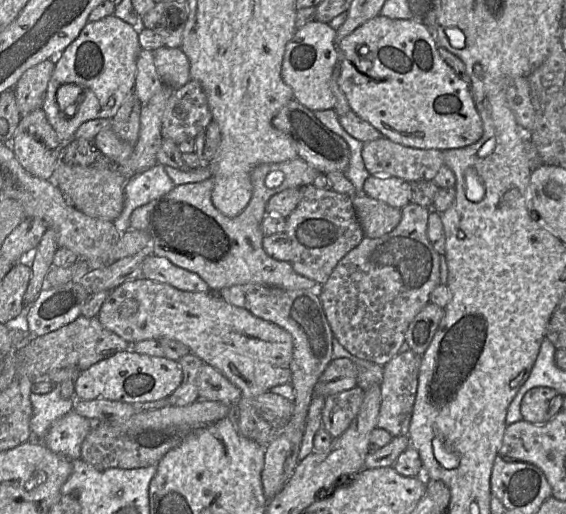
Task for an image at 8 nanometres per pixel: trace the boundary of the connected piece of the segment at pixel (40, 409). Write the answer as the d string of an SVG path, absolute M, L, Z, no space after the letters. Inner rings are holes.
M60 383L46 394L31 393L33 414L30 420L31 440L43 440L51 426L62 416L74 409L76 397L63 398L60 395Z

